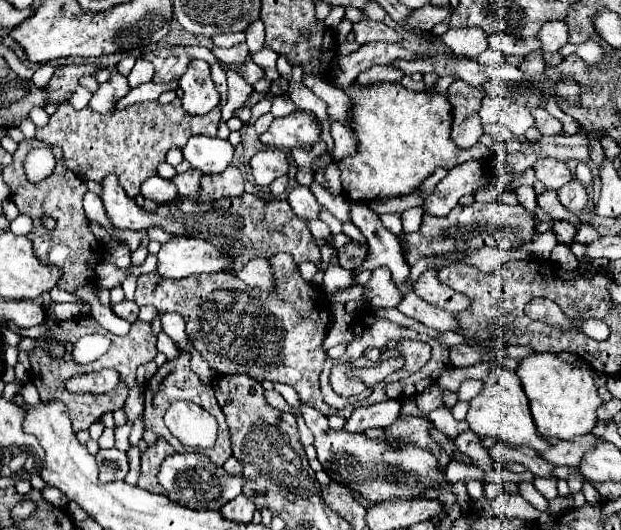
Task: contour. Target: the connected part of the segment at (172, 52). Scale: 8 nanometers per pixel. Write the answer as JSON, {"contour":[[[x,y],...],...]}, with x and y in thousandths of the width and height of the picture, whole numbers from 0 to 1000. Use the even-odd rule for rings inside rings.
{"contour":[[[271,87],[271,91],[258,91],[254,98],[242,98],[238,113],[248,121],[251,140],[248,140],[248,155],[287,155],[290,143],[300,136],[303,121],[309,113],[332,113],[335,121],[354,121],[357,117],[335,94],[325,87]]]}

